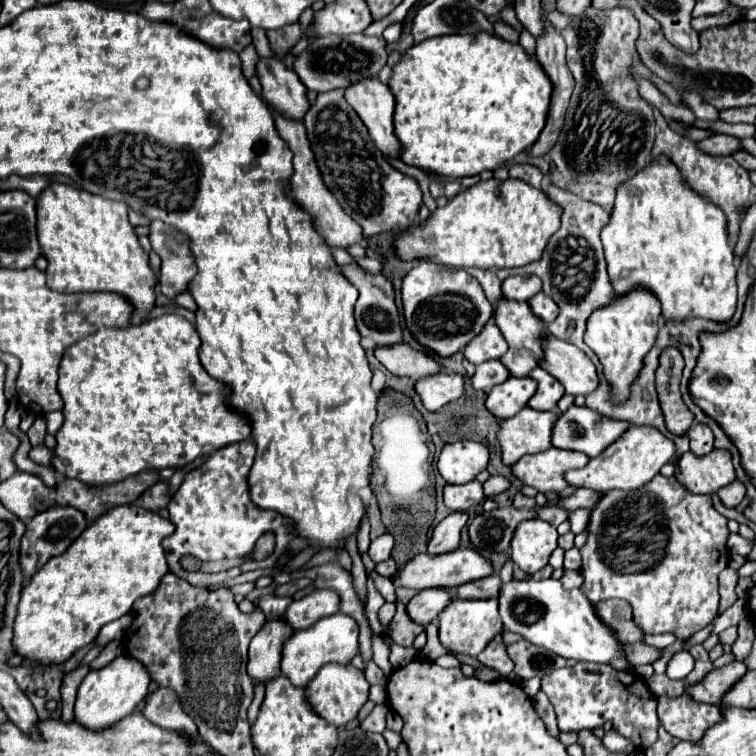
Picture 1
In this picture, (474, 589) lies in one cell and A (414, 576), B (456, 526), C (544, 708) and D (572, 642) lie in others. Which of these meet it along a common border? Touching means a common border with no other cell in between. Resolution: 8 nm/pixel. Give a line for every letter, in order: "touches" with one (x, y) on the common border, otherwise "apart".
A: touches (472, 580)
B: apart
C: apart
D: touches (499, 589)

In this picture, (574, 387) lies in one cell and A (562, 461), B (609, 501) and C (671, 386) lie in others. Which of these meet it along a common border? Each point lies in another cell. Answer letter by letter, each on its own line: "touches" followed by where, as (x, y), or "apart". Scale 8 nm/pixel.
A: apart
B: apart
C: apart

